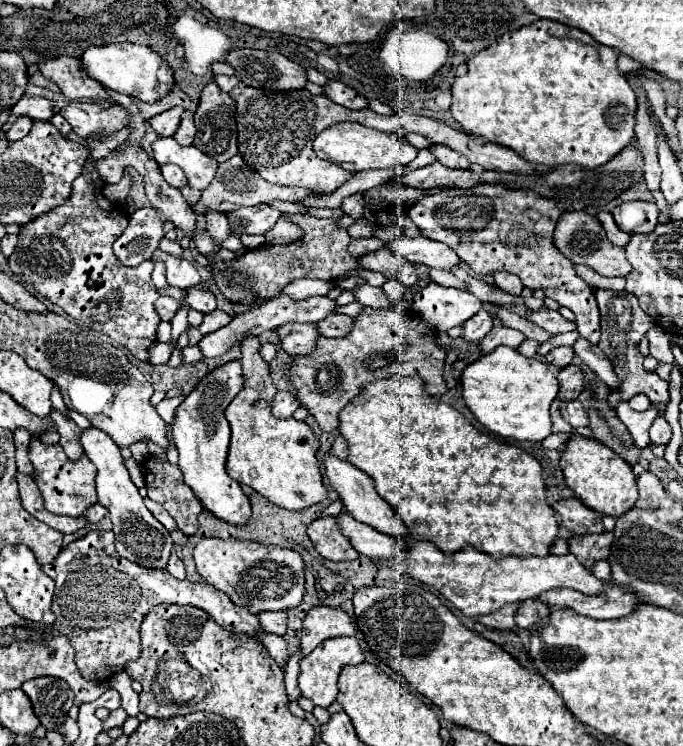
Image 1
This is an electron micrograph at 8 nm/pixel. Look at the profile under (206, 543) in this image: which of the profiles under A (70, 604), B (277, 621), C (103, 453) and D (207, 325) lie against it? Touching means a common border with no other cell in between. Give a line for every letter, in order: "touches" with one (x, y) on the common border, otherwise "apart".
A: touches (229, 597)
B: touches (272, 610)
C: apart
D: apart

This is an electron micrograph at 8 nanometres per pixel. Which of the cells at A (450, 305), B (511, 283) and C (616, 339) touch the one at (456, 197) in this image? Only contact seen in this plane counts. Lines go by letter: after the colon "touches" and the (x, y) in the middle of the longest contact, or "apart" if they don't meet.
A: apart
B: touches (512, 273)
C: touches (599, 317)

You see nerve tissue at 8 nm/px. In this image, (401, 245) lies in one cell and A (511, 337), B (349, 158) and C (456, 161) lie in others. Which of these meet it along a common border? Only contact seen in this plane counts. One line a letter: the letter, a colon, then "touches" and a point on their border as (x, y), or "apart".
A: apart
B: apart
C: apart

